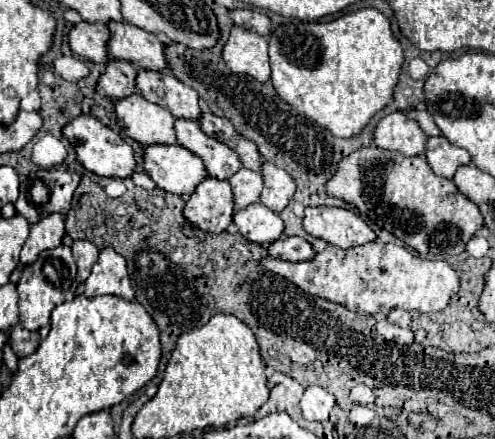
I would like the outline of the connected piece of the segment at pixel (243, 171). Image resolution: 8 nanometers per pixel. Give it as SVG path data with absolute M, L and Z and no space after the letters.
M240 168L234 176L228 178L232 192L234 192L234 210L242 210L252 202L258 202L260 198L260 186L262 178L258 172L252 172L248 168Z

